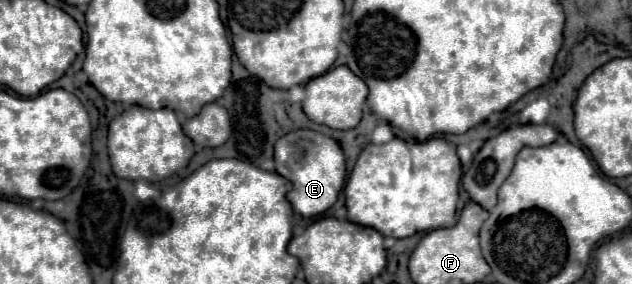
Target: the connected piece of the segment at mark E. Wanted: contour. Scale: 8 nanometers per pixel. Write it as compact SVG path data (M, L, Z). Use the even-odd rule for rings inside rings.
M293 131L283 135L275 143L275 167L277 173L281 173L293 183L293 189L287 199L293 209L303 217L315 217L327 211L337 201L337 195L343 189L347 177L345 155L339 143L315 131Z

